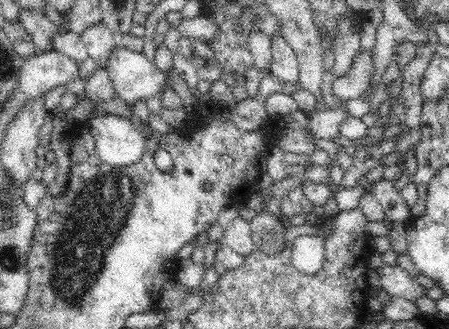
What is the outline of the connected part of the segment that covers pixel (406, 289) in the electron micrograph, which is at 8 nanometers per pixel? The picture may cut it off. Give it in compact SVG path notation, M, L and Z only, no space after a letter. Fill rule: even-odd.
M376 265L376 271L383 291L387 291L391 298L399 297L415 302L420 297L425 297L425 287L417 281L416 276L411 276L401 266Z

